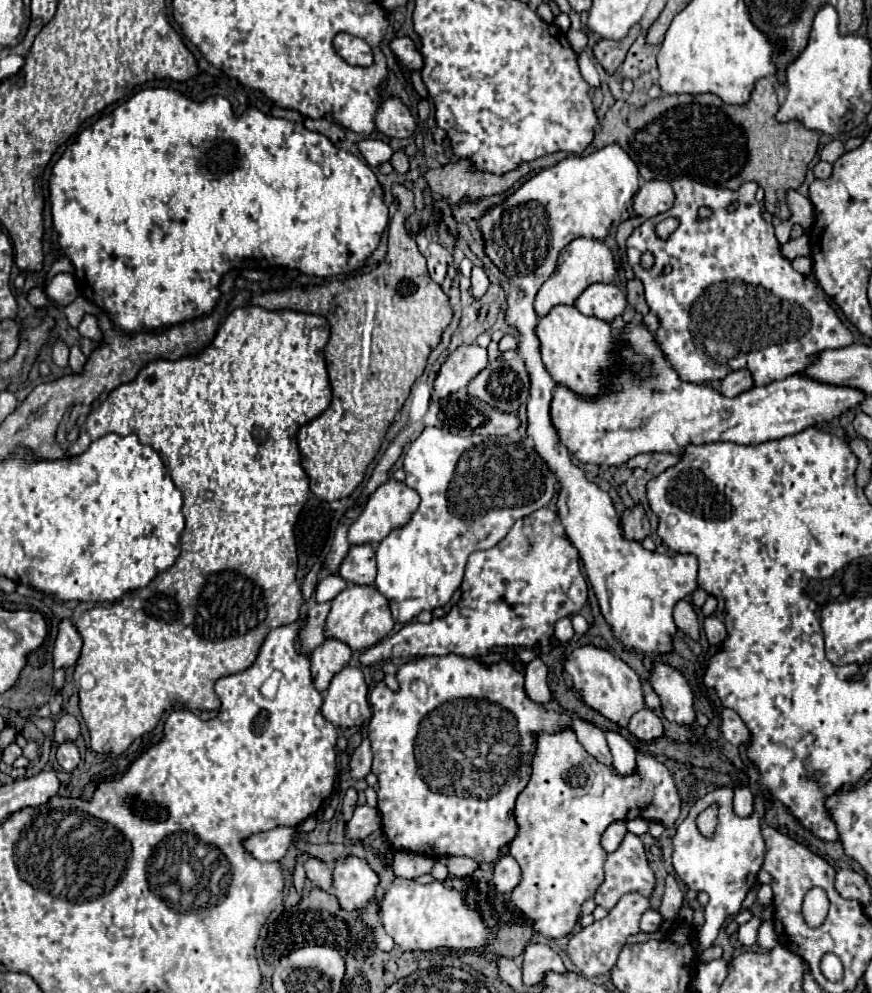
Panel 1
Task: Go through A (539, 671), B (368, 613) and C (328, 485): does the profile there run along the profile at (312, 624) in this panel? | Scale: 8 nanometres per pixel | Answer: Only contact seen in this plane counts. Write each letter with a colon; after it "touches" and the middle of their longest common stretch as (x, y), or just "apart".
A: apart
B: touches (326, 618)
C: apart

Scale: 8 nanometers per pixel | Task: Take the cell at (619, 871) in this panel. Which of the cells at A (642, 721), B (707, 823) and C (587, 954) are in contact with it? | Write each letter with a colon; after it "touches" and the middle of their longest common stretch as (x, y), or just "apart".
A: apart
B: apart
C: touches (629, 892)

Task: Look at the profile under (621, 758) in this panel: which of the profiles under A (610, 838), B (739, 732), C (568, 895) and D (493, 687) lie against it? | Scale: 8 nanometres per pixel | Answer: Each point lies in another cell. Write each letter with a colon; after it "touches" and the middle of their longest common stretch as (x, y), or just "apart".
A: apart
B: apart
C: touches (634, 768)
D: touches (609, 748)

